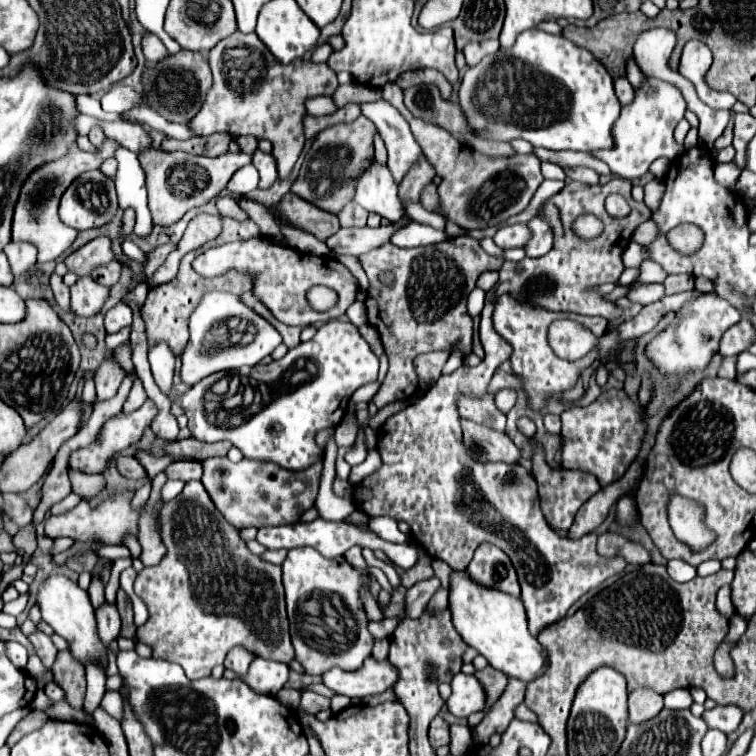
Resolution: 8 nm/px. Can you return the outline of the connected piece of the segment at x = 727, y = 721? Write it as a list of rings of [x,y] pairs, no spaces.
[[[733,704],[715,706],[713,710],[705,710],[705,714],[703,714],[709,728],[717,728],[717,730],[721,730],[725,734],[735,732],[739,728],[743,716],[745,716],[745,712],[739,706],[733,706]]]

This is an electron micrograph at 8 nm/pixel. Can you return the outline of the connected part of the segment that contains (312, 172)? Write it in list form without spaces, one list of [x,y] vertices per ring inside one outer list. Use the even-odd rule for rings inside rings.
[[[357,118],[351,124],[335,124],[321,130],[303,160],[299,176],[291,186],[291,192],[327,212],[337,214],[351,200],[351,180],[357,178],[357,172],[361,170],[365,160],[373,156],[373,134],[375,126],[367,118]]]

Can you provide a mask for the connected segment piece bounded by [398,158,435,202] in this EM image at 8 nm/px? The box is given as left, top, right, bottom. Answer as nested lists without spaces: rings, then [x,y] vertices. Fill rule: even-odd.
[[[423,158],[415,168],[409,170],[409,174],[403,178],[398,187],[399,198],[405,198],[409,202],[419,202],[421,200],[421,192],[427,184],[431,184],[435,178],[435,170],[433,166],[427,164],[427,160]]]

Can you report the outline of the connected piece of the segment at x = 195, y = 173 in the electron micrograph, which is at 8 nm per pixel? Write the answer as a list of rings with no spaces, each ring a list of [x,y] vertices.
[[[149,150],[149,152],[139,154],[139,162],[147,174],[151,216],[181,218],[187,210],[207,204],[221,190],[225,190],[231,176],[239,168],[251,164],[251,154],[237,150],[237,152],[217,156],[217,158],[207,158],[207,156],[195,156],[195,154],[187,154],[187,152]]]

